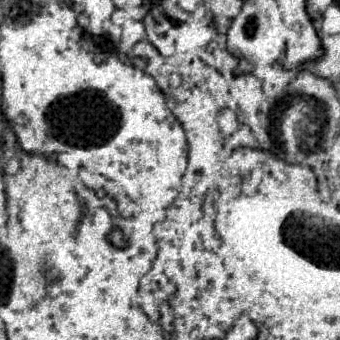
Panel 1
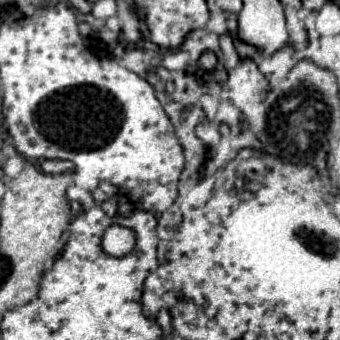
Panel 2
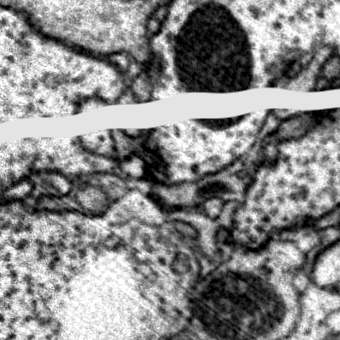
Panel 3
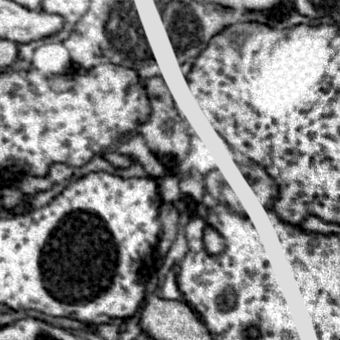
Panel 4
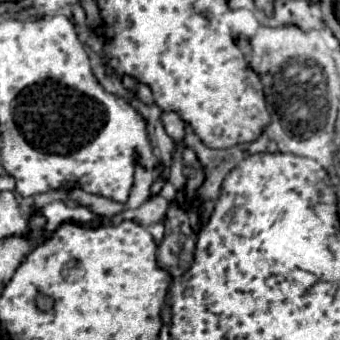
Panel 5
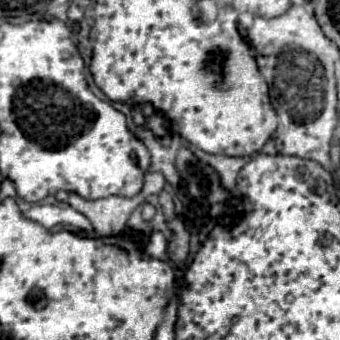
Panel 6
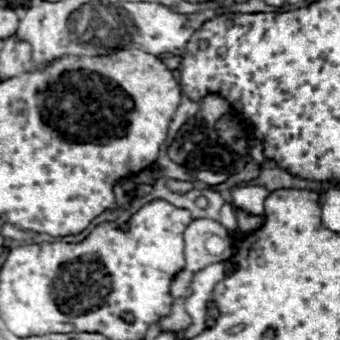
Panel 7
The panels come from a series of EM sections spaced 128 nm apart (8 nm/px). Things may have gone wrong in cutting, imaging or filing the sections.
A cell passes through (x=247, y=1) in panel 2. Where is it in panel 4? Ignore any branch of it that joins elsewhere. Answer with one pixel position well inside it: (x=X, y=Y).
(x=9, y=19)

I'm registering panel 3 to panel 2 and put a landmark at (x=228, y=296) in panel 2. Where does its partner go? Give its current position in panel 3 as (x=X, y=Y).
(x=51, y=251)

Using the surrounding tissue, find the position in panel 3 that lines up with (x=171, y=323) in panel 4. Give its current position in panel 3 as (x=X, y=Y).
(x=105, y=25)

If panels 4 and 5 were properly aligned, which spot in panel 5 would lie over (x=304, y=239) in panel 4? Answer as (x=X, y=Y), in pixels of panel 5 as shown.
(x=146, y=313)

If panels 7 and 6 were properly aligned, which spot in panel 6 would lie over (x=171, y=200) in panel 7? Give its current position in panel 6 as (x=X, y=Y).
(x=143, y=178)

